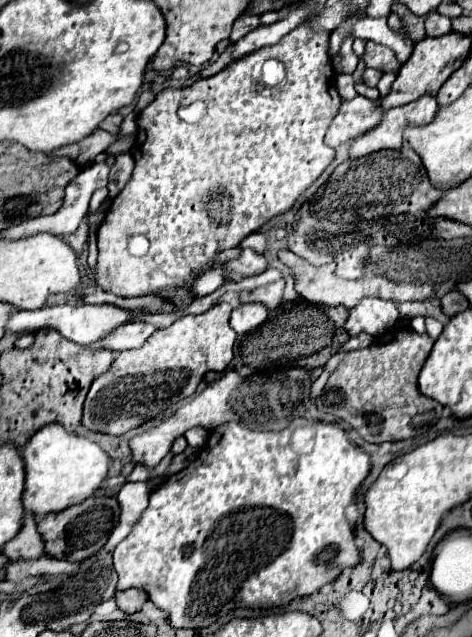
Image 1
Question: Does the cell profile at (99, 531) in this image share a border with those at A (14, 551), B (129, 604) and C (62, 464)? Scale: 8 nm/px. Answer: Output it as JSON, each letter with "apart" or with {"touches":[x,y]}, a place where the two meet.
{"A":{"touches":[42,538]},"B":"apart","C":{"touches":[70,505]}}

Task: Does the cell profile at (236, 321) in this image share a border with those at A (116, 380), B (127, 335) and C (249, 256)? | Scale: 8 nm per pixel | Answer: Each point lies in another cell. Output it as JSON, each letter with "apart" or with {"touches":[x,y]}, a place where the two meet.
{"A":{"touches":[229,324]},"B":"apart","C":"apart"}

